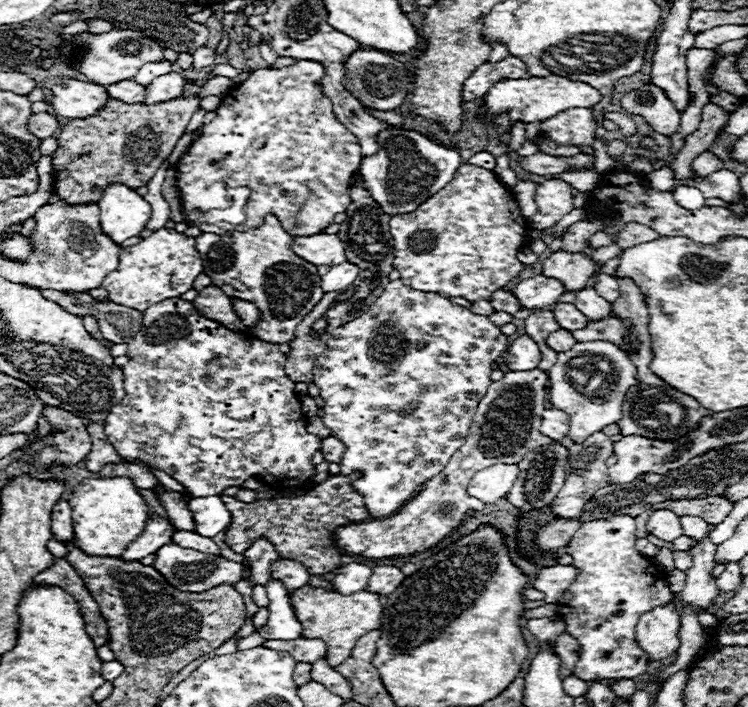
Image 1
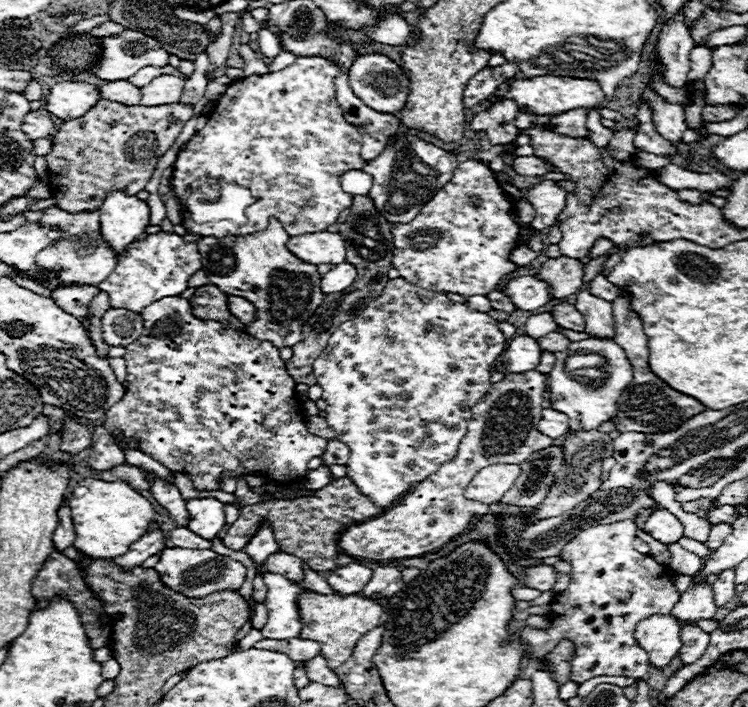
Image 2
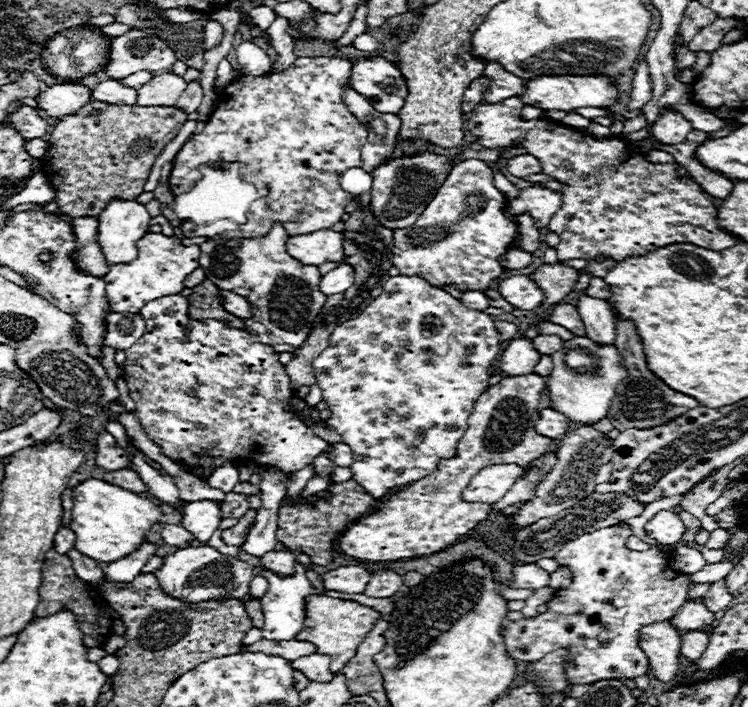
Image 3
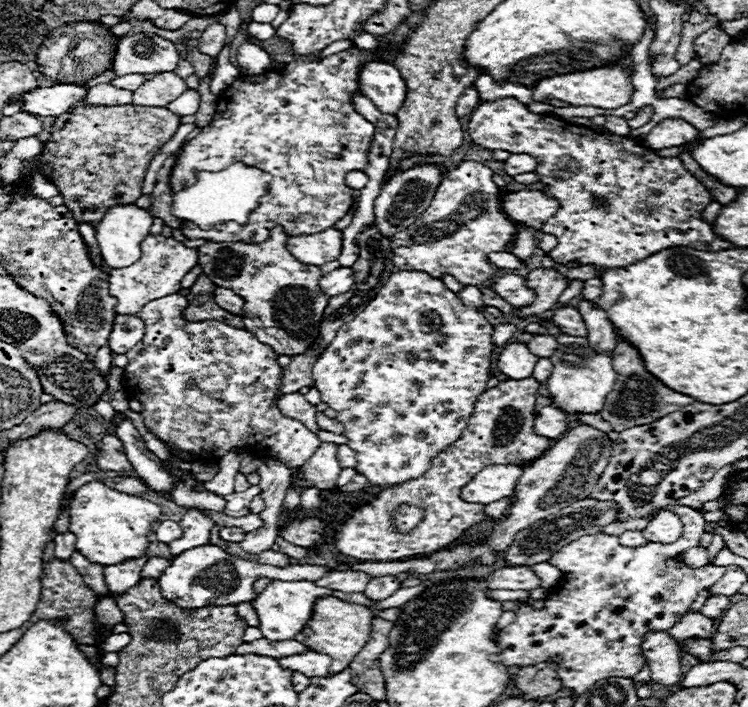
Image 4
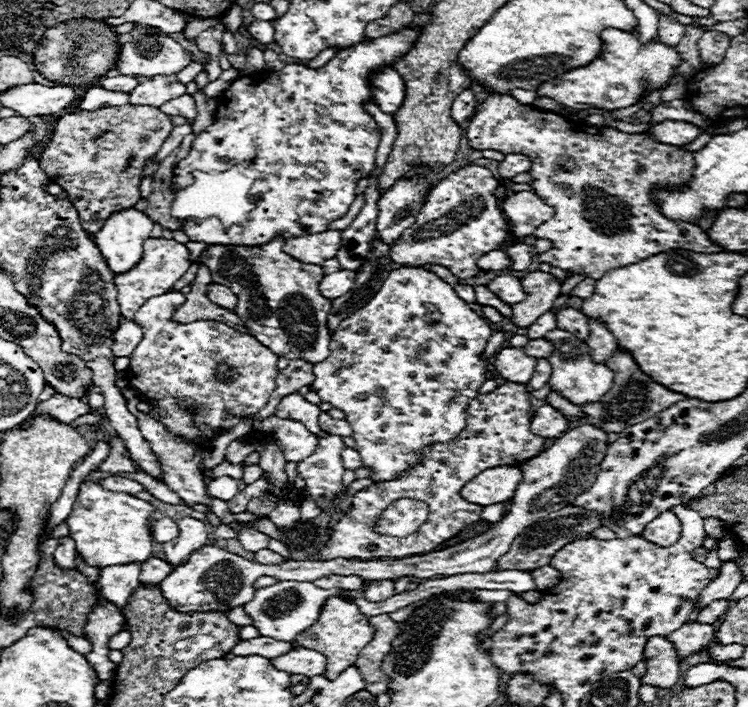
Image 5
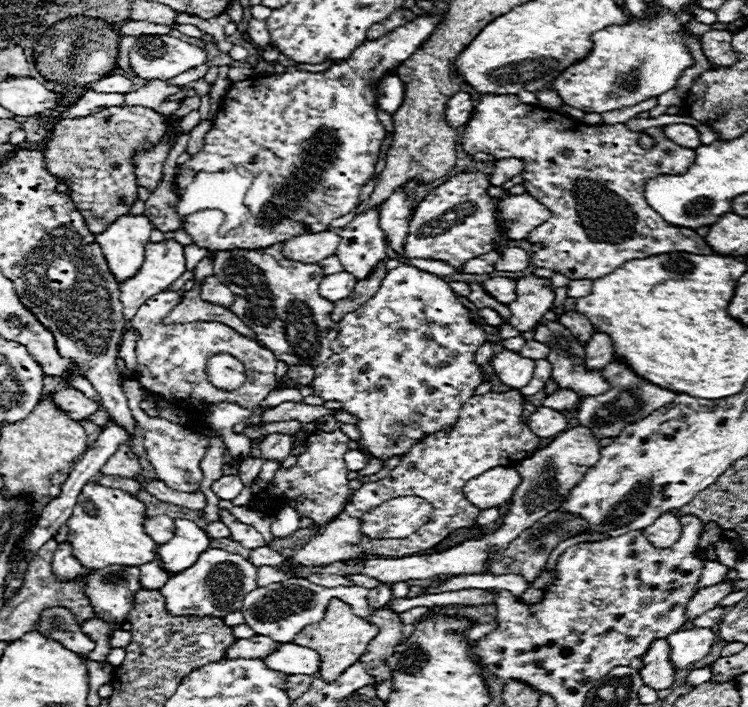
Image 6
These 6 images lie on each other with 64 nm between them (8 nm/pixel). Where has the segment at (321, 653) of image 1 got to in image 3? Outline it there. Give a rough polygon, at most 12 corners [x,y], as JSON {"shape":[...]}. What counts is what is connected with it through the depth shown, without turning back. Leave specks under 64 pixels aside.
{"shape":[[260,640],[242,650],[264,650],[296,660],[316,652],[316,646],[300,640]]}

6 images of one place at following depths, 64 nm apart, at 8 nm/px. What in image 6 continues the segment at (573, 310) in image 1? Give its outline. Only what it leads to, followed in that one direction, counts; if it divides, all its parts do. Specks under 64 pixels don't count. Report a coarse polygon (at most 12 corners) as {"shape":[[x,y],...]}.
{"shape":[[578,312],[560,316],[560,324],[586,344],[594,334],[592,322]]}

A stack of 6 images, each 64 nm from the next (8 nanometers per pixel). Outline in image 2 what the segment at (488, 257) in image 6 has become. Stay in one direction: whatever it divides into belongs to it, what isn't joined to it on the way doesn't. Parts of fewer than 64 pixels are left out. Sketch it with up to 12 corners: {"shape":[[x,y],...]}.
{"shape":[[518,246],[512,252],[516,266],[530,264],[538,254],[528,246]]}

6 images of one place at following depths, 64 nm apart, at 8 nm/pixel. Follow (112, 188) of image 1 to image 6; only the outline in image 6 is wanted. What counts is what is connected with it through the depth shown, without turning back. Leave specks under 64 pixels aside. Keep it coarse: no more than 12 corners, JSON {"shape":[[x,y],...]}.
{"shape":[[122,216],[96,234],[116,280],[144,264],[152,224]]}

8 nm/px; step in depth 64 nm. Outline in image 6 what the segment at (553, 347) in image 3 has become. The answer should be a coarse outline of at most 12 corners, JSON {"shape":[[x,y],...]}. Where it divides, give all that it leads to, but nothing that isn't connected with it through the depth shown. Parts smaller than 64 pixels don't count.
{"shape":[[528,340],[520,356],[542,360],[550,354],[550,348],[542,342]]}

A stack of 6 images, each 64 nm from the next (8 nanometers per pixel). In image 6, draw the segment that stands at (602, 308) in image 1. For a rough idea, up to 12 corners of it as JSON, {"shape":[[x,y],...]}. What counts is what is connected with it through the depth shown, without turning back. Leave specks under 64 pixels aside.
{"shape":[[594,332],[586,344],[588,370],[604,370],[612,362],[610,338]]}

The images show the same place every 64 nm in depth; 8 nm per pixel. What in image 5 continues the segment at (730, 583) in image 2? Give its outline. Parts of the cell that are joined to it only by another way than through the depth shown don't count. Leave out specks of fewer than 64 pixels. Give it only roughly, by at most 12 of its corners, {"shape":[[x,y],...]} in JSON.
{"shape":[[716,600],[696,614],[696,622],[714,624],[730,608],[728,600]]}

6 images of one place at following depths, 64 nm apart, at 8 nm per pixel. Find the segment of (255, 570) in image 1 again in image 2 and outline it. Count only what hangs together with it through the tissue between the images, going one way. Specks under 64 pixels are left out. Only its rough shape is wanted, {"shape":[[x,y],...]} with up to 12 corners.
{"shape":[[262,522],[244,552],[258,564],[278,552],[270,522]]}

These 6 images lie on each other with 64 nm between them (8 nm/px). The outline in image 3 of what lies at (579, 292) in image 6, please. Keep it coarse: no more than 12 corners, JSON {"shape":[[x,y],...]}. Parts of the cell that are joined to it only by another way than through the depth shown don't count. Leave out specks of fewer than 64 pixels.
{"shape":[[592,278],[584,294],[606,300],[610,294],[602,278]]}

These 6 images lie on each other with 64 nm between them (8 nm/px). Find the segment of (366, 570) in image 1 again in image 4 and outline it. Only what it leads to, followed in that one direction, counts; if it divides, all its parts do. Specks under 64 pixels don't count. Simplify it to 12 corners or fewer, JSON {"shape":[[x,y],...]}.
{"shape":[[332,570],[316,586],[352,594],[364,592],[370,576]]}

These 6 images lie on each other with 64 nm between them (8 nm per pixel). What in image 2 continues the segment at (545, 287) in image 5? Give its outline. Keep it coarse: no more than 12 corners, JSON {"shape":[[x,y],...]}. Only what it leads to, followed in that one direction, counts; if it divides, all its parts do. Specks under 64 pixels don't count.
{"shape":[[566,256],[546,260],[536,278],[556,300],[582,288],[584,266]]}

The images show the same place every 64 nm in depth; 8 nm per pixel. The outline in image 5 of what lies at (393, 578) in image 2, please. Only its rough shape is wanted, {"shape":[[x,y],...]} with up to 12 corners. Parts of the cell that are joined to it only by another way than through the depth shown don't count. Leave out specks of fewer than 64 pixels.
{"shape":[[392,580],[372,582],[366,600],[382,602],[394,596]]}

